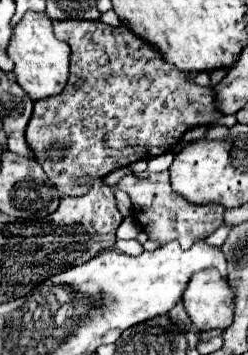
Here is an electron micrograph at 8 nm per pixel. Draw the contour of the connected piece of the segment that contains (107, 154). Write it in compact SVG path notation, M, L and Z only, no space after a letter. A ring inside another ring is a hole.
M53 20L53 34L55 34L55 38L59 38L59 40L63 40L63 42L67 42L71 46L71 74L69 74L69 82L67 82L67 88L61 94L35 102L33 116L31 116L29 124L27 124L25 140L27 140L27 146L35 152L35 160L41 164L41 168L45 170L49 180L57 186L57 190L63 196L83 196L83 194L87 194L87 188L79 186L81 178L103 178L109 172L113 172L117 168L125 168L125 166L129 166L129 164L133 164L137 160L149 160L149 158L155 158L159 154L165 154L181 140L181 136L189 128L201 126L201 124L209 126L209 124L215 124L221 118L221 114L219 114L219 110L215 106L213 90L207 90L203 86L197 86L197 84L189 82L185 78L187 72L181 72L181 70L173 68L171 64L167 64L155 48L151 48L145 40L137 38L125 24L113 28L113 26L103 24L101 20L95 20L95 22L91 22L91 20Z

